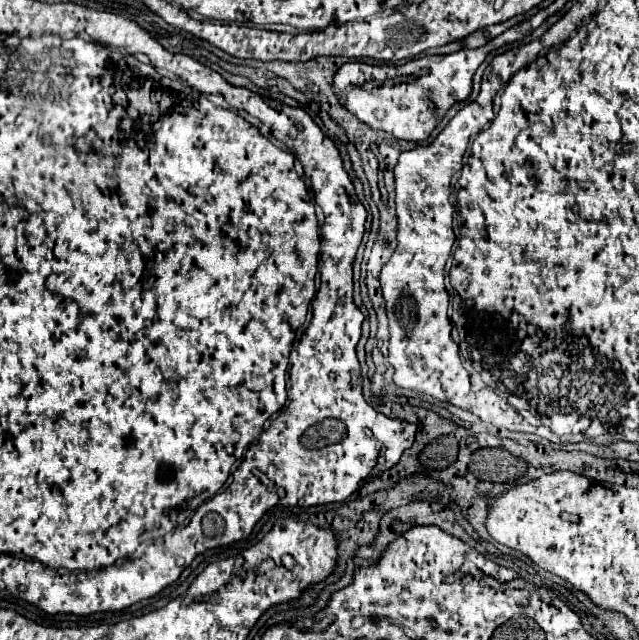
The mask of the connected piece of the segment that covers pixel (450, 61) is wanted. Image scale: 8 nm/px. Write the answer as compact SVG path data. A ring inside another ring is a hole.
M490 43L480 49L460 49L450 55L432 55L432 57L420 57L410 59L404 65L370 65L362 61L344 63L338 73L334 75L334 91L344 93L346 107L350 113L354 113L360 121L368 123L372 129L382 129L396 139L408 139L408 141L424 141L434 125L438 123L438 117L444 117L444 113L454 105L464 101L472 91L472 77L480 63L490 53Z

